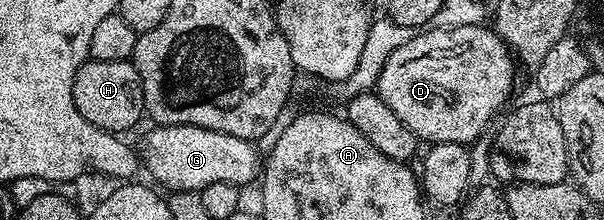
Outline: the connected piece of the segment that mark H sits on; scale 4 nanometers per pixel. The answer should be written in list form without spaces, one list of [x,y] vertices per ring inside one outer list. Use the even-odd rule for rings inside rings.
[[[131,60],[118,63],[83,61],[74,75],[74,107],[94,127],[105,129],[108,133],[123,134],[123,129],[132,129],[145,116],[144,96],[140,76]]]

